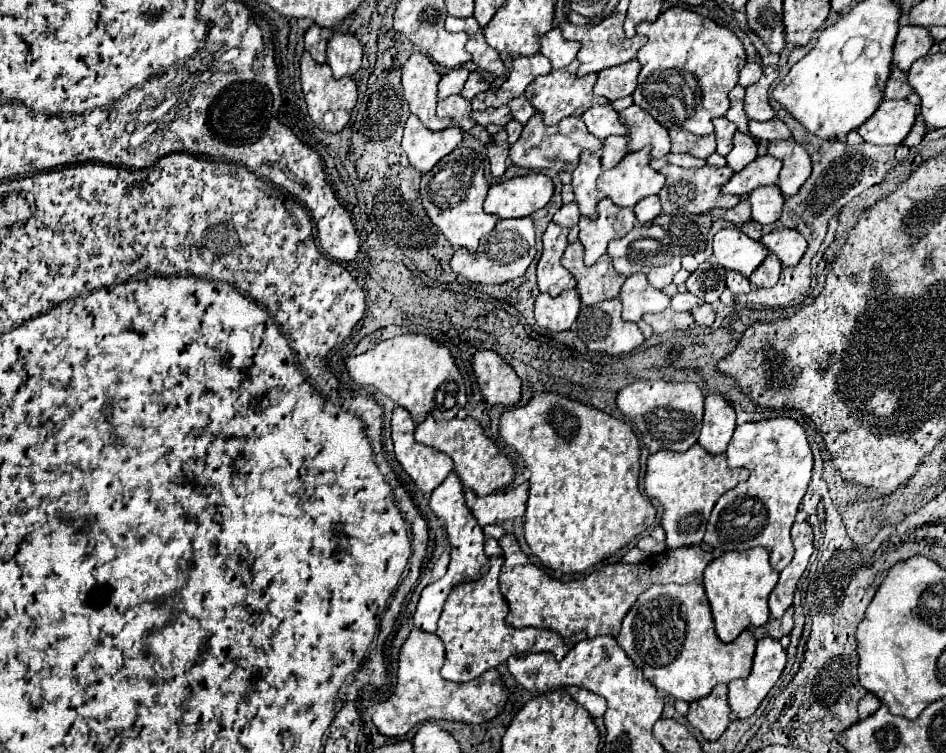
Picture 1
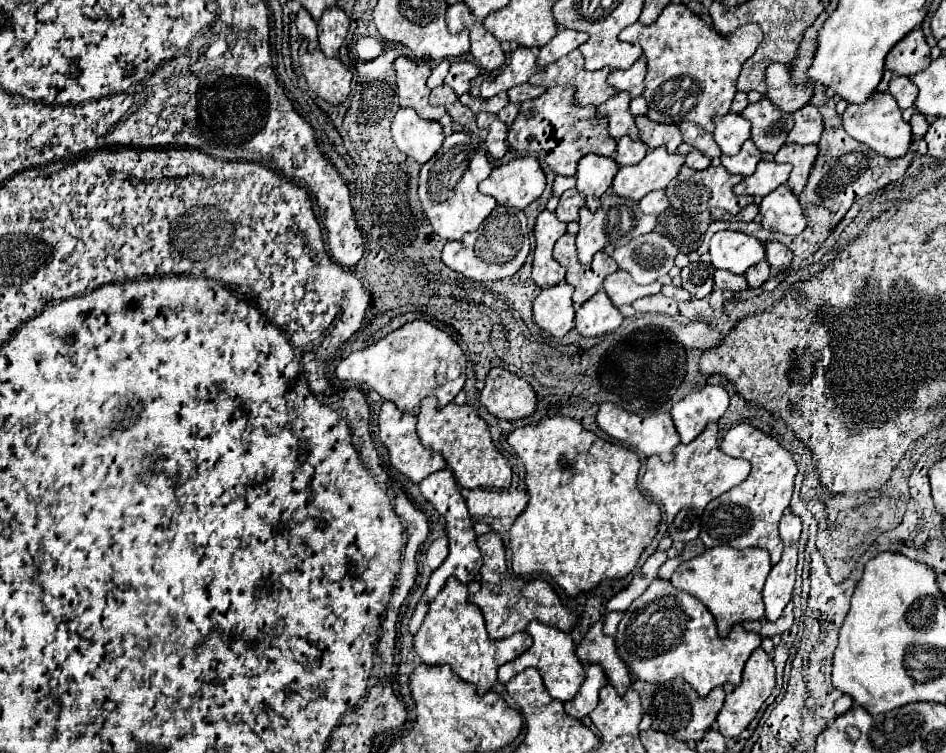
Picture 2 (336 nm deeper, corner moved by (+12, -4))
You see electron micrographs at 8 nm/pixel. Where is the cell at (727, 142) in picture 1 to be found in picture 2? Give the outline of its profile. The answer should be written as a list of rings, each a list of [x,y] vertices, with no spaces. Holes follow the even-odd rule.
[[[728,112],[726,116],[718,116],[712,120],[716,124],[714,140],[720,146],[722,154],[728,154],[728,156],[736,154],[742,148],[744,140],[750,138],[750,124],[740,114]]]

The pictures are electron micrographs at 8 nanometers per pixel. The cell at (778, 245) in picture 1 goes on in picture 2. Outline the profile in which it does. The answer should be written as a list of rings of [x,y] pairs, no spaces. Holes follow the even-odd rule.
[[[770,240],[766,242],[766,260],[770,262],[772,268],[778,268],[778,270],[784,270],[790,266],[794,254],[790,248],[786,248],[784,244],[776,242],[776,240]]]

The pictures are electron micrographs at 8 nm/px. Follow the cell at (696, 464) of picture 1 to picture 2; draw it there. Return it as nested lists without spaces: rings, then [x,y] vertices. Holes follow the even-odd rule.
[[[708,424],[704,432],[690,444],[678,444],[674,450],[674,460],[662,464],[660,458],[650,456],[646,460],[646,472],[642,476],[644,490],[656,500],[666,514],[668,536],[674,542],[690,542],[698,538],[700,518],[708,502],[718,498],[726,490],[740,484],[750,472],[750,462],[744,458],[730,458],[718,448],[718,426]]]

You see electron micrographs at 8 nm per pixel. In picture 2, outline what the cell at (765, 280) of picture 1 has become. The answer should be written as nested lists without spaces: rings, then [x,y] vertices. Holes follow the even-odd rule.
[[[762,260],[762,262],[758,262],[756,266],[748,268],[744,276],[746,276],[746,280],[748,280],[748,286],[758,288],[758,286],[762,286],[762,284],[768,280],[768,276],[770,276],[770,264],[768,264],[766,260]]]

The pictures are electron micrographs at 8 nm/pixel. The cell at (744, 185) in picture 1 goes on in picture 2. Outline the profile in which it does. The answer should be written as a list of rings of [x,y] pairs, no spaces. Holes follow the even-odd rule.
[[[758,162],[758,168],[752,176],[744,178],[740,184],[734,186],[736,194],[750,194],[750,196],[766,196],[780,184],[786,184],[790,176],[792,166],[790,164],[778,164],[778,162]]]

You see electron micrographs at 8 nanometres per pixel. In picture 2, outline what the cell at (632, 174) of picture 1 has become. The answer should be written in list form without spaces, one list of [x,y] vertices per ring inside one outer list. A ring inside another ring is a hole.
[[[666,148],[648,150],[644,160],[636,166],[624,166],[612,180],[612,194],[640,200],[648,192],[664,190],[672,178],[678,176],[684,156],[670,154]]]

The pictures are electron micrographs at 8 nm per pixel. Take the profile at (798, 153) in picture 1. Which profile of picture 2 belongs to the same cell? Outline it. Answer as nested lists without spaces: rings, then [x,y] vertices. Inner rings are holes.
[[[784,144],[778,154],[774,156],[776,162],[788,162],[792,164],[792,172],[790,172],[790,178],[788,178],[788,188],[794,192],[794,194],[800,194],[804,184],[806,184],[806,178],[808,178],[808,172],[816,160],[816,154],[818,154],[818,148],[814,144],[808,144],[808,146],[798,146],[798,144]]]

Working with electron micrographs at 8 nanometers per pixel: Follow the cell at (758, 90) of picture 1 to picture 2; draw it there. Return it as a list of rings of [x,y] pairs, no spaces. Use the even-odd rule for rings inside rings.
[[[770,64],[766,70],[766,98],[782,112],[796,112],[806,106],[812,96],[812,86],[792,86],[784,64]]]

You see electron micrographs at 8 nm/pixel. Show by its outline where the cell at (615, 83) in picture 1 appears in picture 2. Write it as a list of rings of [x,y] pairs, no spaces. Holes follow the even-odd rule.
[[[640,58],[628,70],[612,70],[608,76],[608,84],[612,88],[626,90],[630,94],[630,98],[638,98],[642,92],[644,76],[646,76],[646,64]]]

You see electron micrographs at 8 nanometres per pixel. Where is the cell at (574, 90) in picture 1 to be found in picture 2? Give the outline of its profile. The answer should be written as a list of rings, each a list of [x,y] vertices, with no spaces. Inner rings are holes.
[[[578,50],[570,52],[568,56],[562,56],[556,64],[550,64],[540,74],[532,76],[532,86],[542,88],[554,88],[554,86],[572,86],[574,92],[574,104],[576,106],[600,106],[604,100],[616,94],[612,86],[606,84],[606,78],[612,70],[602,68],[596,72],[588,72],[584,68],[584,58]]]

